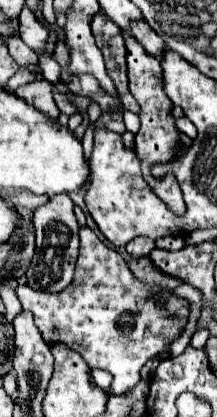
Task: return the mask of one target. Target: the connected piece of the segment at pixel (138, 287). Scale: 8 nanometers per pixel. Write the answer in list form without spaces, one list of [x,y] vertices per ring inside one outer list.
[[[87,225],[79,229],[81,247],[79,247],[79,259],[73,283],[65,287],[61,293],[39,293],[31,289],[29,285],[17,287],[17,297],[23,305],[23,309],[31,311],[35,317],[35,325],[39,327],[45,343],[65,343],[67,347],[81,353],[81,357],[87,361],[89,367],[105,369],[113,375],[111,393],[125,393],[139,381],[141,367],[151,359],[163,353],[185,329],[189,319],[189,301],[173,295],[169,289],[159,289],[159,293],[153,293],[151,287],[137,279],[133,271],[129,269],[123,255],[111,247],[107,247]]]

